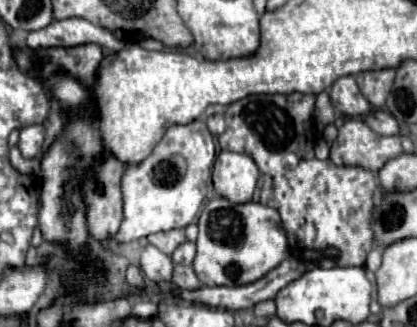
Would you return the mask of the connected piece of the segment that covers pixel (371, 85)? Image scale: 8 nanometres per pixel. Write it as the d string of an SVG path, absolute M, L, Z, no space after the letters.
M387 68L387 70L375 70L375 72L361 72L357 74L357 82L359 82L359 90L361 94L371 102L371 106L375 108L383 108L387 94L393 86L393 78L395 78L395 70Z

